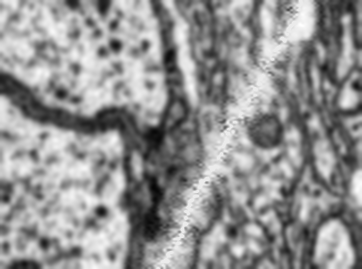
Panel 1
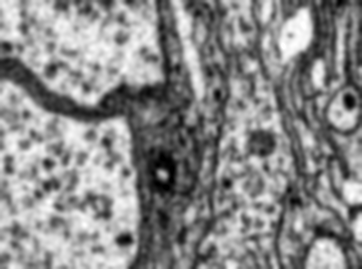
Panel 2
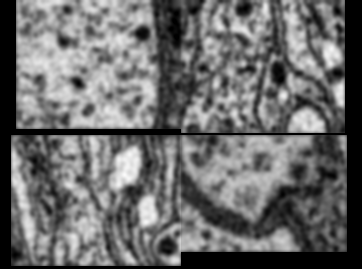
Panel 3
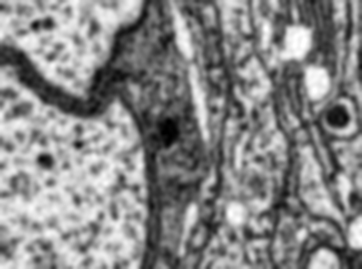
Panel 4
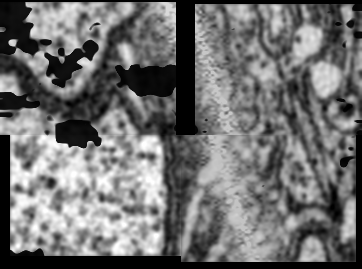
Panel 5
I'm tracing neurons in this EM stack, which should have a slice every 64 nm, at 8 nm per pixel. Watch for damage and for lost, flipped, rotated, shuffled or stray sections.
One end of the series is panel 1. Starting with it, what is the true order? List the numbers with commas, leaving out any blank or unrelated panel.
1, 2, 3, 4, 5

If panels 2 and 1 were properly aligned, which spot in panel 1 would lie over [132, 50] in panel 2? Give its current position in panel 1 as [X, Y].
[126, 60]

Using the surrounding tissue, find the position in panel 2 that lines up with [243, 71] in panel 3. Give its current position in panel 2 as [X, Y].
[260, 207]

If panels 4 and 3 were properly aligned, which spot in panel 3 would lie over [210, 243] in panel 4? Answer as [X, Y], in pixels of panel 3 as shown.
[193, 107]

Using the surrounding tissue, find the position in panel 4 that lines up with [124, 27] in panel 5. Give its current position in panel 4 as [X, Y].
[124, 16]

